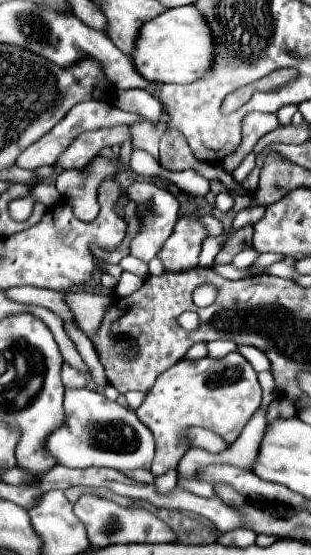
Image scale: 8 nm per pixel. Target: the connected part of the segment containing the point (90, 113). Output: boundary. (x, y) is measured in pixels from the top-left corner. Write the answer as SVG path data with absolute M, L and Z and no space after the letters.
M85 101L85 103L79 103L75 105L67 115L65 119L53 127L51 133L47 133L45 137L41 137L37 143L33 143L31 147L27 147L19 159L17 159L17 165L23 167L23 169L37 169L37 167L43 167L43 165L55 165L55 161L59 159L59 155L85 131L97 131L97 129L111 129L111 127L117 127L117 125L135 125L137 121L143 121L143 117L137 117L135 113L127 113L127 111L121 111L117 109L115 105L107 103L107 101Z

